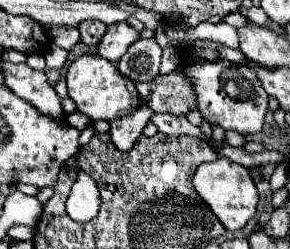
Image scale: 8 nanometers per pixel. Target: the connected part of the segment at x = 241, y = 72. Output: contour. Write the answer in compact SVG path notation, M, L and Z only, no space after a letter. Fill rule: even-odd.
M224 59L202 61L186 65L182 69L182 75L192 83L198 111L208 123L238 131L242 135L258 133L262 129L264 115L268 111L268 95L266 91L262 91L262 85L258 83L254 71L250 71L246 65L232 63L228 67L228 61Z

